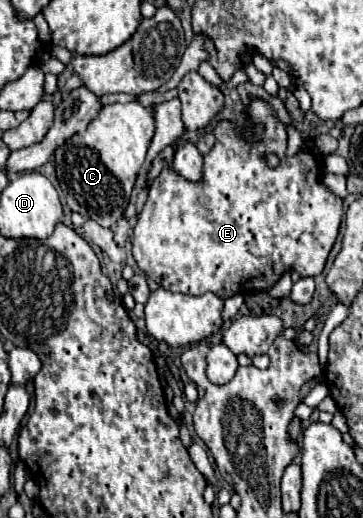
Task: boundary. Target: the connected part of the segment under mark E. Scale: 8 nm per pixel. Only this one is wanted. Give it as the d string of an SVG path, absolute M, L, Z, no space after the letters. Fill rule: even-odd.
M252 98L246 114L252 122L252 134L248 136L228 120L216 124L216 144L204 154L202 180L190 182L174 172L174 168L164 168L150 184L146 204L134 226L134 260L148 278L166 290L192 296L214 292L220 298L230 298L236 294L266 292L292 270L302 278L318 276L324 270L338 236L344 202L324 186L322 162L318 156L312 156L308 150L300 150L292 158L284 154L288 134L266 100ZM266 152L274 152L280 158L280 164L272 170L266 168L262 160Z

